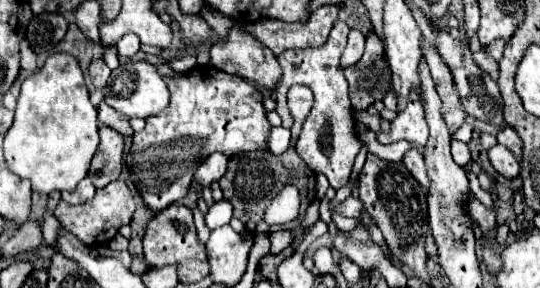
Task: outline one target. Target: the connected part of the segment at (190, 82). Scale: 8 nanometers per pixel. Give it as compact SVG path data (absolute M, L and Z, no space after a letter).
M199 65L187 73L165 77L171 93L169 105L153 117L147 117L143 131L135 133L127 153L131 181L139 189L145 207L153 213L183 199L189 191L197 165L211 153L233 157L245 151L267 151L271 125L263 107L263 95L249 81L229 75L213 65Z

